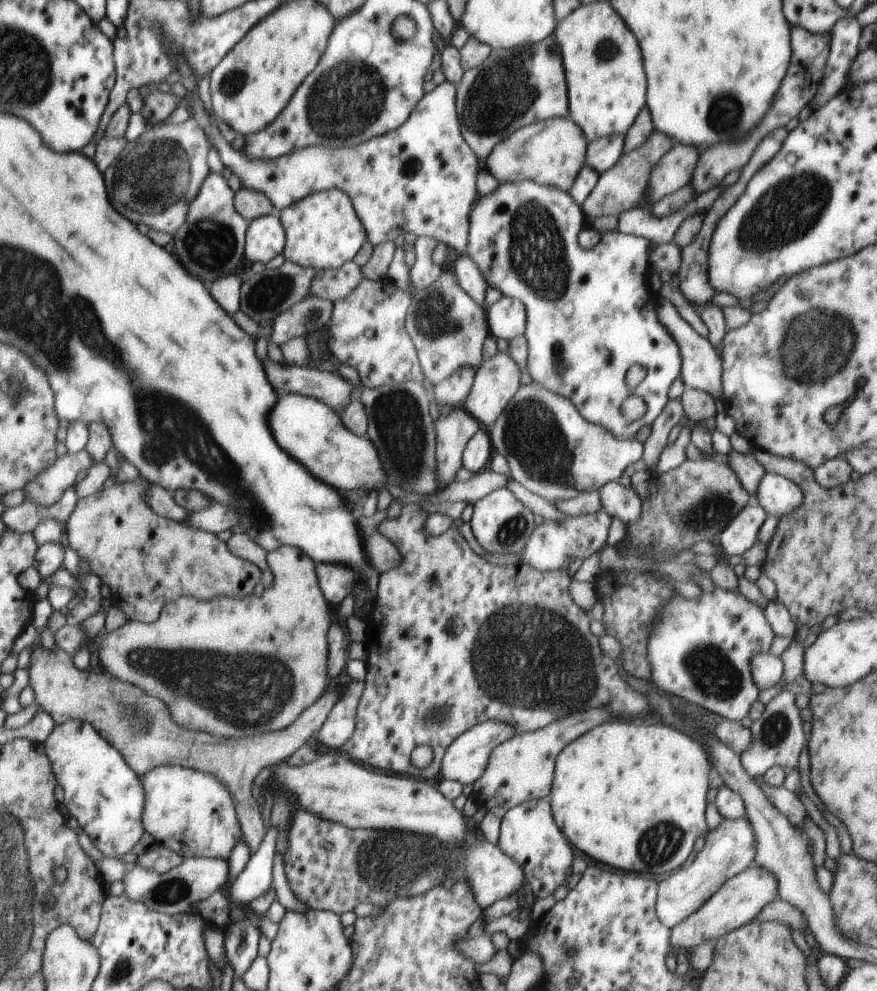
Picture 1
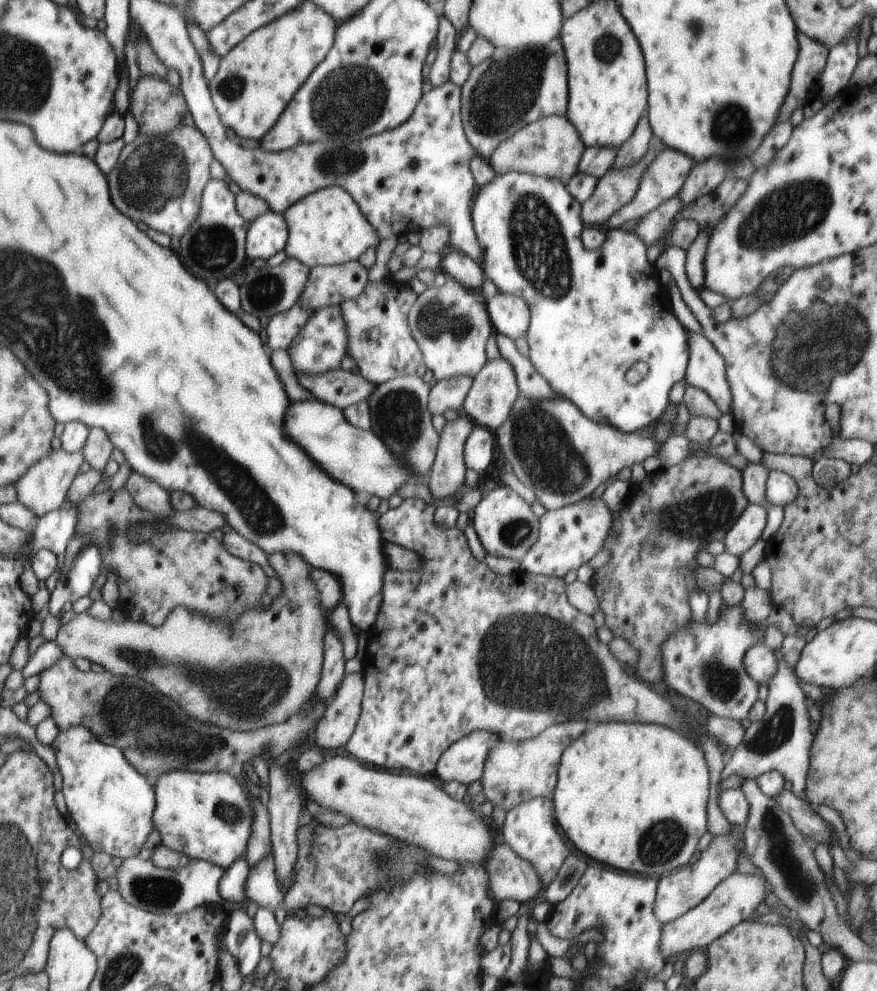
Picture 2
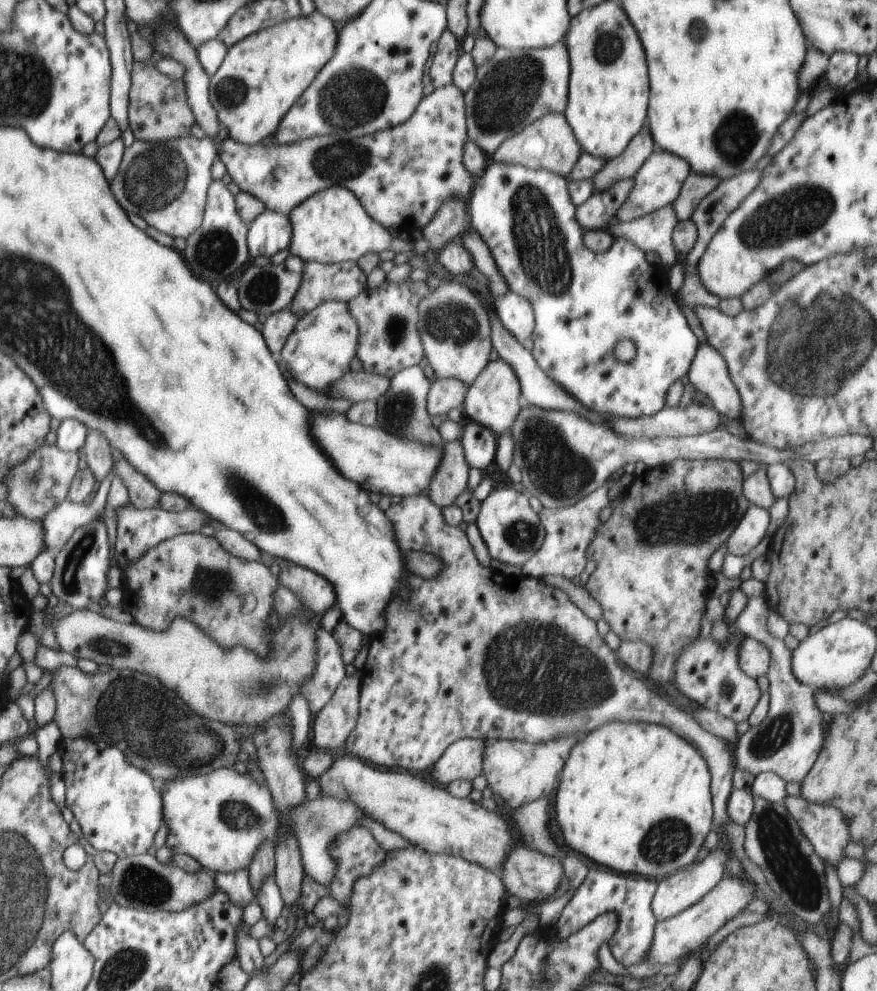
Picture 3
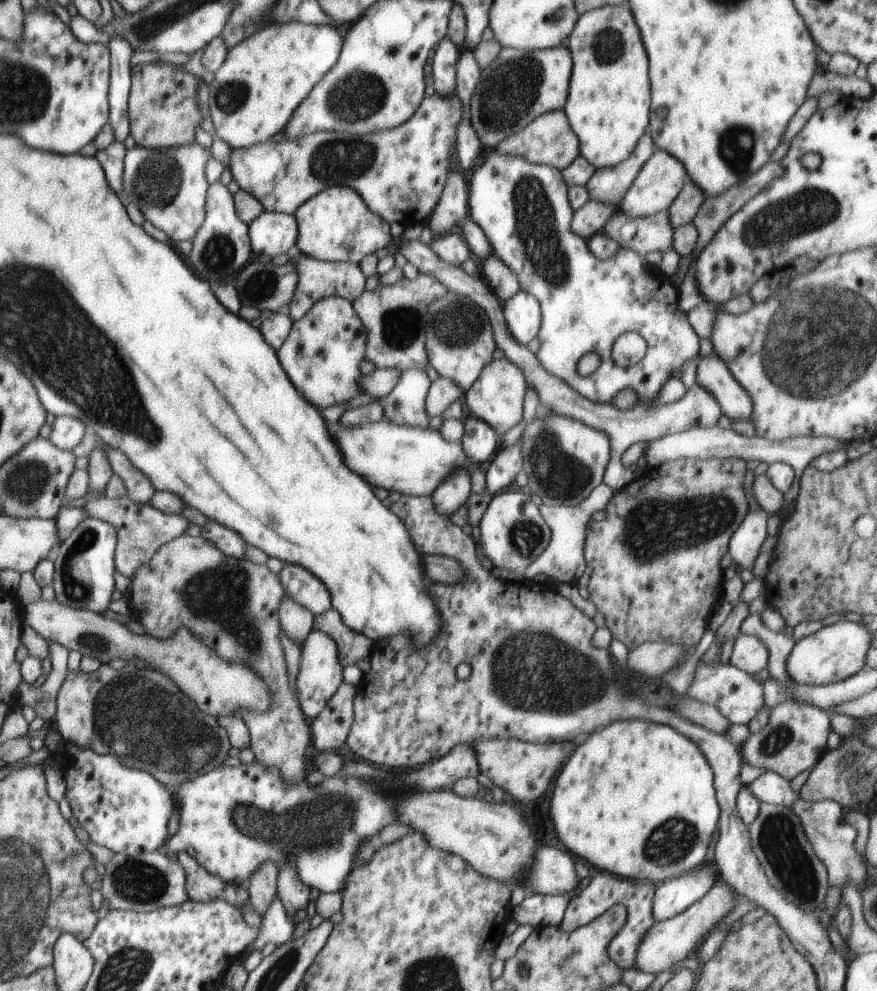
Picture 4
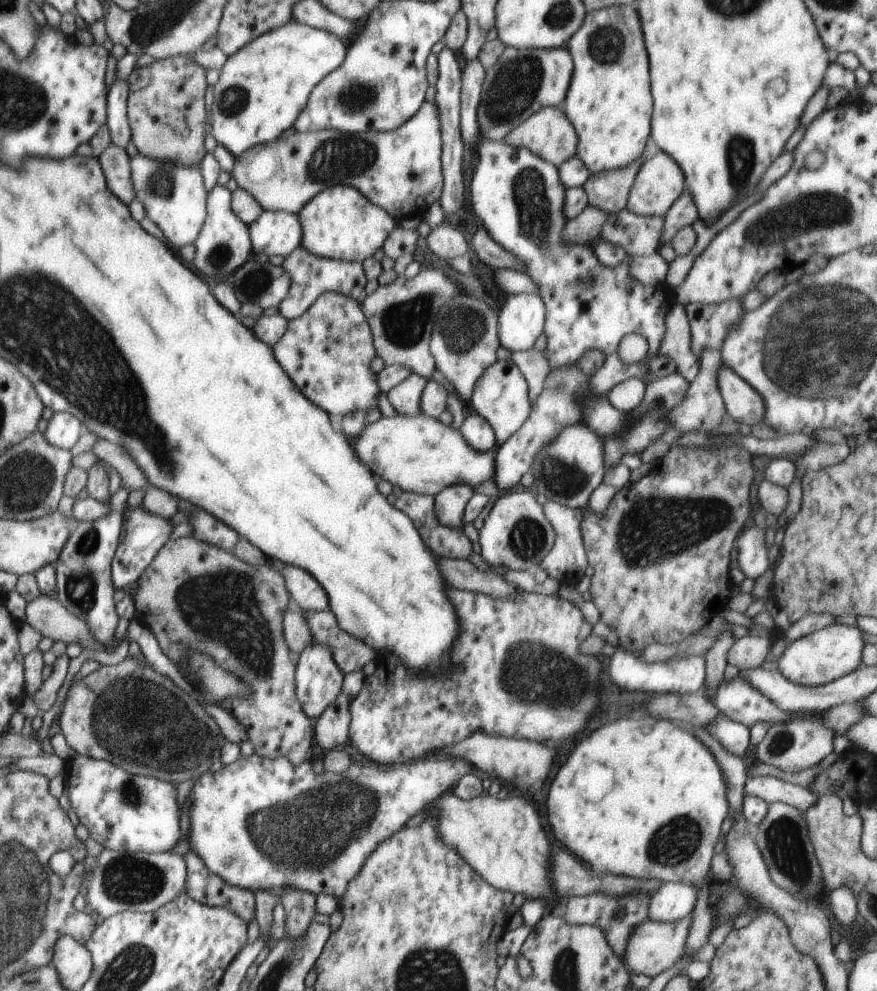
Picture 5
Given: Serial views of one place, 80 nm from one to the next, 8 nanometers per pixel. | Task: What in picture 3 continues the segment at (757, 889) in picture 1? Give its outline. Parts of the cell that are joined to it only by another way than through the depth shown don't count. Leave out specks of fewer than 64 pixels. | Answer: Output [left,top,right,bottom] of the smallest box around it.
[644,876,757,965]

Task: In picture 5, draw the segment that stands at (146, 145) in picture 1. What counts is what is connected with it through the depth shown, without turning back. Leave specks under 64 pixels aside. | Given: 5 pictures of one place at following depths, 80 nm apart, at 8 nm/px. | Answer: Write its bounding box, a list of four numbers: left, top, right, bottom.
[129,153,207,248]

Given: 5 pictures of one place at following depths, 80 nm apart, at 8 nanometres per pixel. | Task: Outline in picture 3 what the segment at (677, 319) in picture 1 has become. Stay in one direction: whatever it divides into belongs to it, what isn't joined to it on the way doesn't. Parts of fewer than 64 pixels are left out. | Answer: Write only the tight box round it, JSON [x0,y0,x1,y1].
[688,343,744,420]

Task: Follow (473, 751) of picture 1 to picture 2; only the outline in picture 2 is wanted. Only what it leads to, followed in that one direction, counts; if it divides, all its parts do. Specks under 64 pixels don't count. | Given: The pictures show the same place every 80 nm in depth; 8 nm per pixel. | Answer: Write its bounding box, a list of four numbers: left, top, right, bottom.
[434,730,500,785]

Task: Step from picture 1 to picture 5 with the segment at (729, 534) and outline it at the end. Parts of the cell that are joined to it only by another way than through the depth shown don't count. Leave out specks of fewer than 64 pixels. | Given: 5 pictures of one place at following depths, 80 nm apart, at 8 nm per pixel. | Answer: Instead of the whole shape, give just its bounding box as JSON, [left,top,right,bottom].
[736,526,770,580]

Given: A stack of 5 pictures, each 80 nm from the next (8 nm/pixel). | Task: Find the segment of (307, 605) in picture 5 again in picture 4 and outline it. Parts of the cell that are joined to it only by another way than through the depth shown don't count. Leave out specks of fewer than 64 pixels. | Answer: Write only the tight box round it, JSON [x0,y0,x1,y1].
[279,564,330,616]

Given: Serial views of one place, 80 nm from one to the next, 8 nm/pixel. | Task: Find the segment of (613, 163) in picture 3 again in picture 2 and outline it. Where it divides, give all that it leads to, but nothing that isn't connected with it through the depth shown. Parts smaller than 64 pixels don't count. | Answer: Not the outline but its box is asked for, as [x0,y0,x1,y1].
[612,113,653,169]

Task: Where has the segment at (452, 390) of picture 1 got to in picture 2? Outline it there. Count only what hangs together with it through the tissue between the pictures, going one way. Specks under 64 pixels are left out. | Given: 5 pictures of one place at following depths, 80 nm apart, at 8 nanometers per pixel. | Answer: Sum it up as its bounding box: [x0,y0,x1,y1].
[427,376,473,415]

